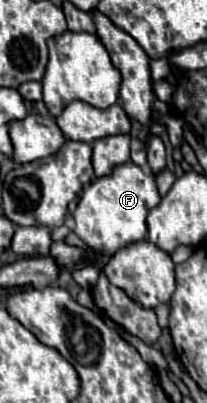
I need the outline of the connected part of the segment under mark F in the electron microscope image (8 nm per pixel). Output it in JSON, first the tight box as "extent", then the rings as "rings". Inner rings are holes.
{"extent":[74,161,160,253],"rings":[[[126,161],[112,169],[112,175],[96,177],[82,191],[74,217],[74,233],[92,249],[114,253],[130,243],[142,241],[146,237],[146,217],[150,209],[160,203],[154,177],[142,167]]]}

